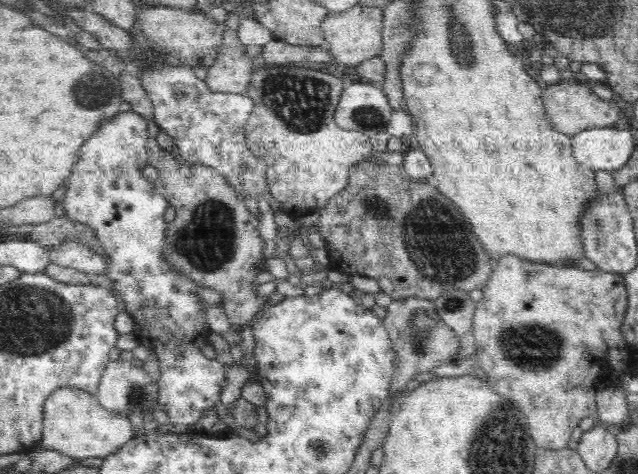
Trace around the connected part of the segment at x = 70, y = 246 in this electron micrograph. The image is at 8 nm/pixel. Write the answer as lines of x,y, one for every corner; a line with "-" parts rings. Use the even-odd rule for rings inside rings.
66,241
48,249
49,261
62,267
72,267
84,273
101,274
106,264
105,260
92,249
82,243

